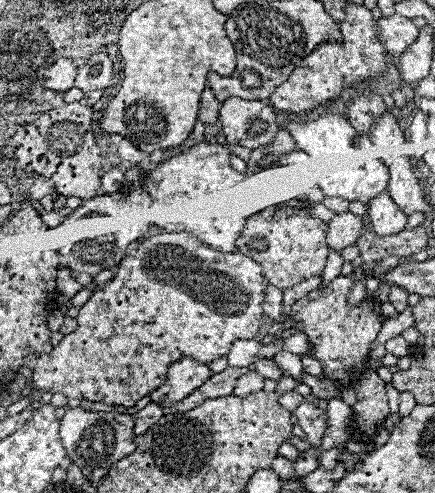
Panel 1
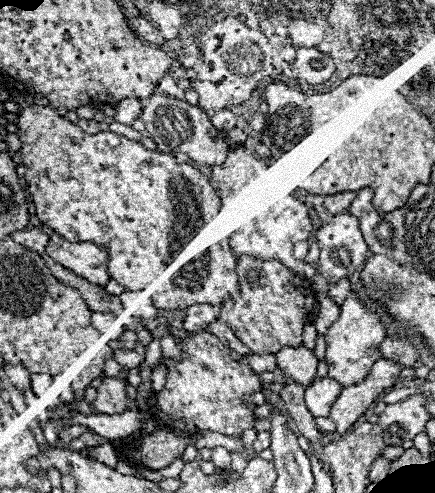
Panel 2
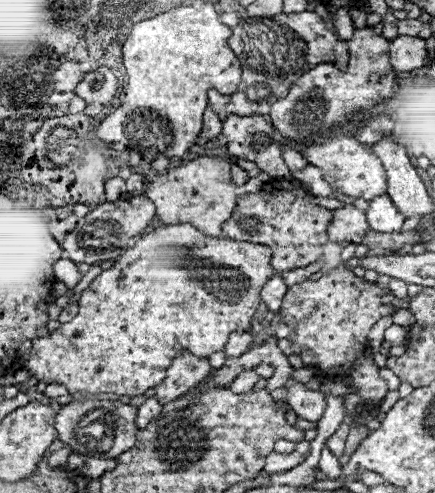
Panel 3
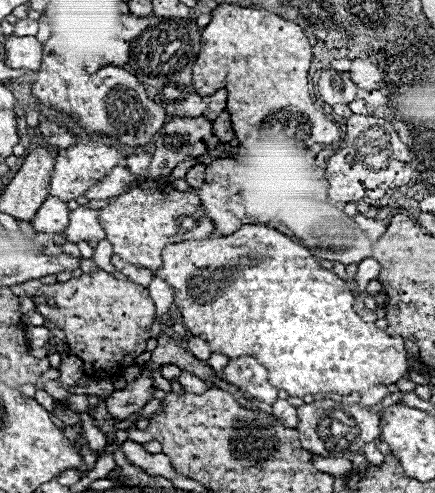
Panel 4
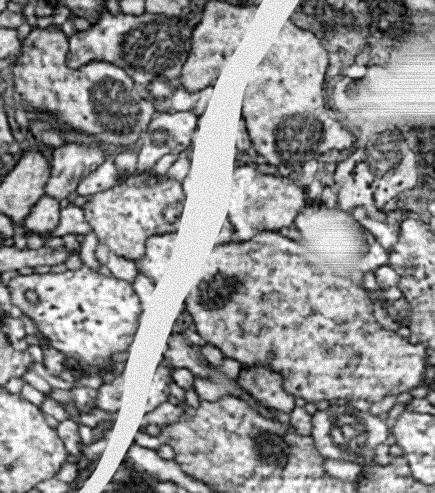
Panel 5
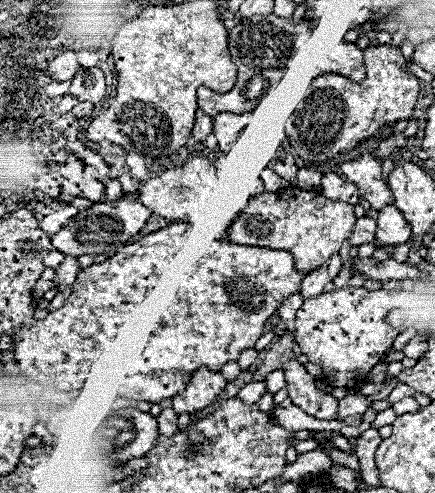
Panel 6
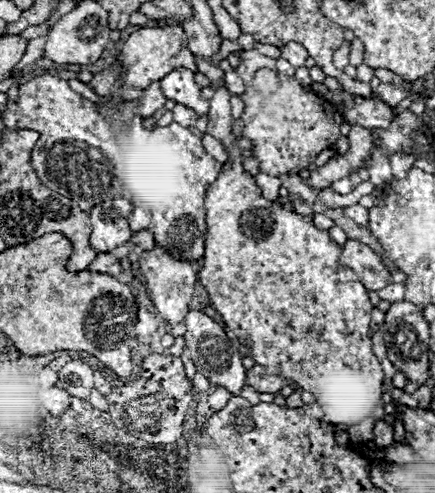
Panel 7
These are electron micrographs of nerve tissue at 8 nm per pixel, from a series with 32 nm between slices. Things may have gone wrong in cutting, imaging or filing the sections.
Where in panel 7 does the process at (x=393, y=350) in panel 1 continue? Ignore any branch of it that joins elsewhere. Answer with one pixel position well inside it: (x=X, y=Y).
(x=295, y=53)

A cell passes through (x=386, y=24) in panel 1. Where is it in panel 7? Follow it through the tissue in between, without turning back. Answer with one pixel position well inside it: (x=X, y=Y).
(x=2, y=56)

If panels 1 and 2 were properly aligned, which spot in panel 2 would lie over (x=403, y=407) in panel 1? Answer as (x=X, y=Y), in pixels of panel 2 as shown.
(x=167, y=481)

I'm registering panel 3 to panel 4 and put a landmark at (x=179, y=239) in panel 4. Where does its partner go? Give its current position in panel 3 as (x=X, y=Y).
(x=255, y=239)

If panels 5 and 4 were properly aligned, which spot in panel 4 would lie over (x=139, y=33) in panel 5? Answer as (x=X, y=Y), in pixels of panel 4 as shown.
(x=148, y=37)

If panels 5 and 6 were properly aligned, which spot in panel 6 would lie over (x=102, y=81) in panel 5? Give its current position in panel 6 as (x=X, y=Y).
(x=331, y=92)

